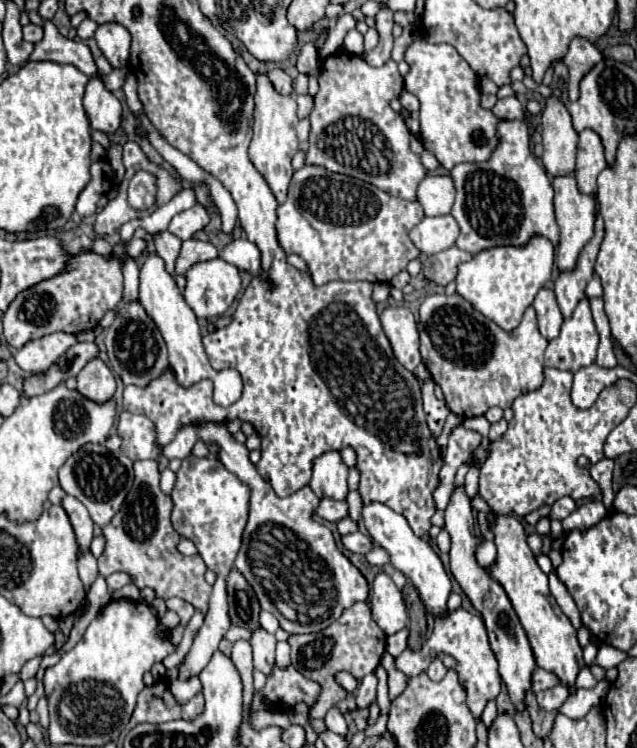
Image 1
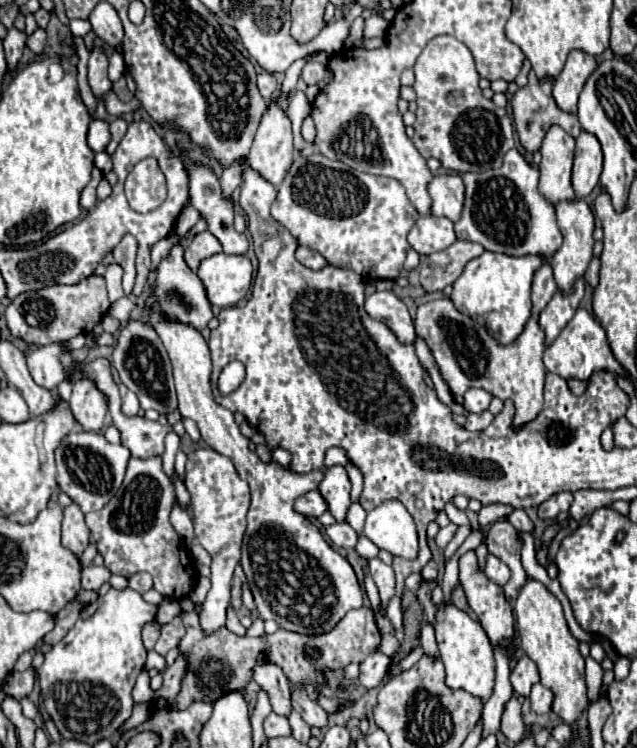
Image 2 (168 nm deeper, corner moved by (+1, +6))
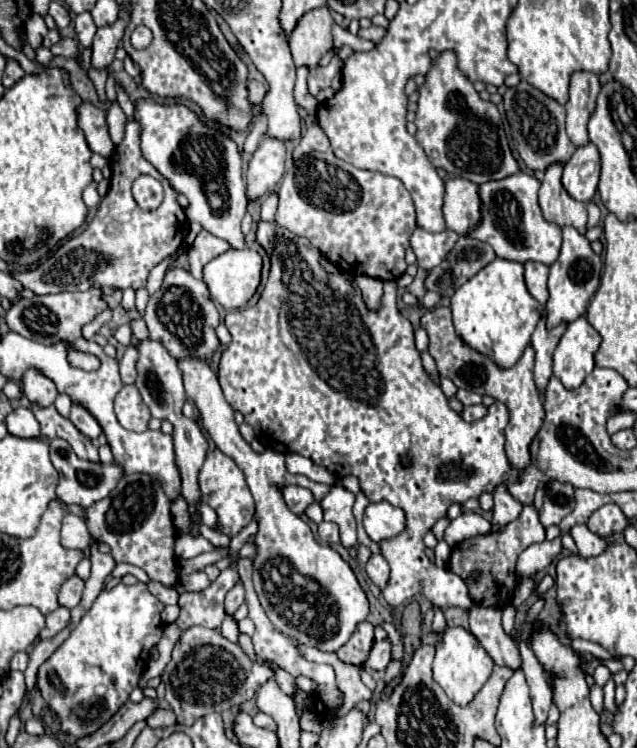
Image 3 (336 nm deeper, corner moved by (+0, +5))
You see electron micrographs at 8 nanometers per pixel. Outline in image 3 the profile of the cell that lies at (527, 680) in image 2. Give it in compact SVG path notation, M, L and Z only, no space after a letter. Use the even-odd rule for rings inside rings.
M475 605L469 609L469 631L481 643L481 647L491 655L497 665L511 669L521 667L521 655L511 637L505 635L501 627L501 609Z

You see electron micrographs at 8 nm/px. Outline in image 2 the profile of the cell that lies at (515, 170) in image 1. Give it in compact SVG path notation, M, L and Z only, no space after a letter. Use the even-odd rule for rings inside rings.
M518 148L504 154L504 162L498 170L462 174L466 200L460 220L454 224L458 240L478 242L490 252L508 256L552 256L562 244L562 234L556 226L554 206L538 192L538 178L540 172L526 162Z

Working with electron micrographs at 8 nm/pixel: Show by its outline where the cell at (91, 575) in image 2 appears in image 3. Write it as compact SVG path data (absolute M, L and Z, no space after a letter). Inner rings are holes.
M73 575L71 579L67 579L67 583L63 583L59 591L59 605L75 607L79 605L81 595L83 595L83 581L77 575Z

